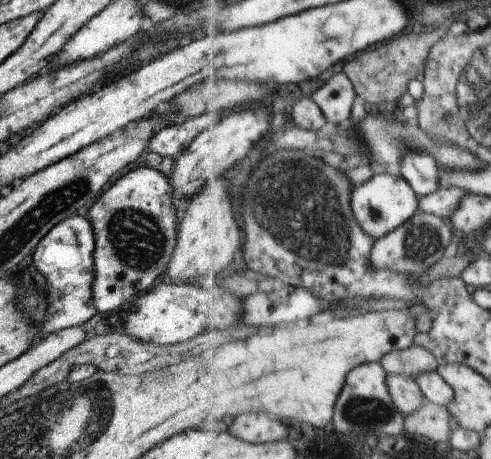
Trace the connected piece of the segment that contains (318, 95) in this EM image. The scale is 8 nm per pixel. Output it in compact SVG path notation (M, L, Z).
M346 72L338 73L336 78L332 78L324 88L318 89L312 96L326 113L329 122L345 127L350 124L359 93L355 82Z

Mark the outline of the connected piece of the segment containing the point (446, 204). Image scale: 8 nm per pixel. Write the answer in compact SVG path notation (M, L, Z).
M442 187L434 194L421 197L421 210L450 220L461 202L467 198L467 190Z

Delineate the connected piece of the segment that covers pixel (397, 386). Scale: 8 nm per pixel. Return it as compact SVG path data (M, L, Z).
M389 374L387 383L396 408L406 416L420 410L428 400L421 384L412 375Z

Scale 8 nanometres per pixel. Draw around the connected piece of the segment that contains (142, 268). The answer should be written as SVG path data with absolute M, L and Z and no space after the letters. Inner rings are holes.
M146 165L130 170L96 198L88 214L96 241L92 298L98 315L117 312L124 302L150 291L156 277L166 275L180 210L169 178Z

